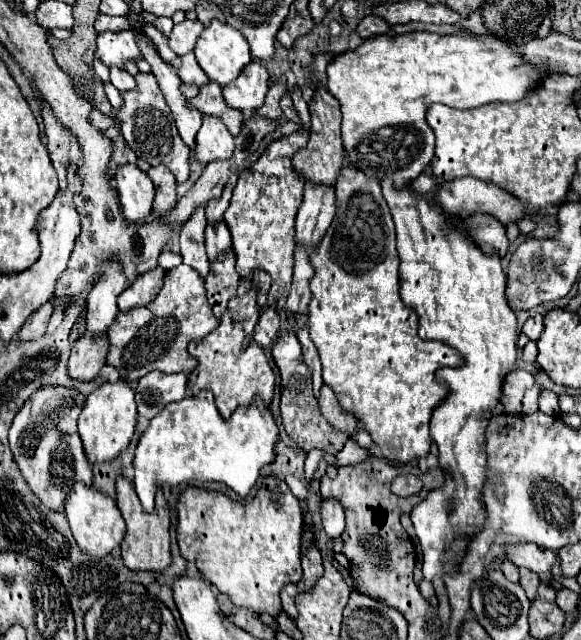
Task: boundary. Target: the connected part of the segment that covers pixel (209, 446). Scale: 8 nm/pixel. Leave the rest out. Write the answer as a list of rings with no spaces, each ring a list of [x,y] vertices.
[[[211,390],[187,396],[181,402],[167,404],[141,434],[135,450],[135,490],[145,510],[153,510],[153,498],[159,486],[183,484],[191,478],[221,482],[245,498],[259,478],[259,468],[275,460],[279,426],[265,402],[257,398],[247,408],[237,408],[229,420],[221,418]]]

